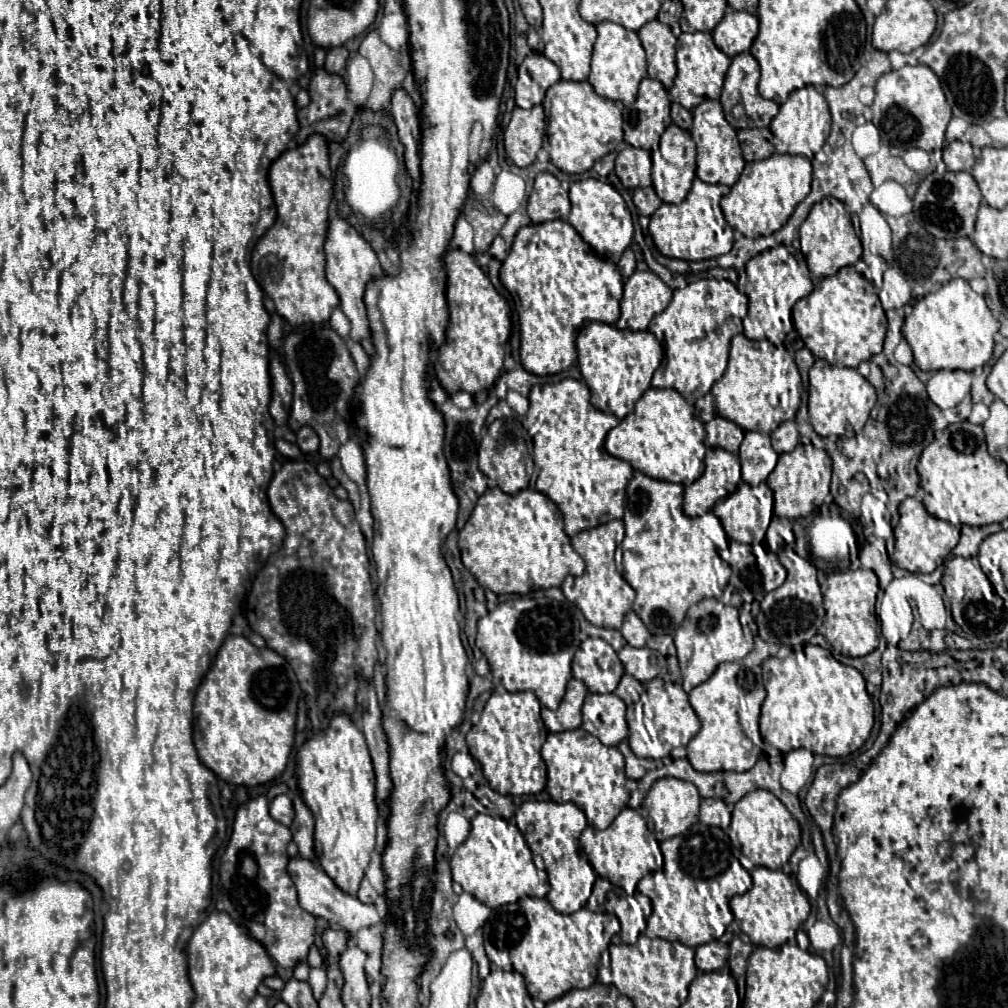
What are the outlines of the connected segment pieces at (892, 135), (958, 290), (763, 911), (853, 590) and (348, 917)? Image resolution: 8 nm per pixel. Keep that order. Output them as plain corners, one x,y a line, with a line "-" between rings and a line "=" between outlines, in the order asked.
905,65
903,69
895,69
895,71
885,73
875,85
875,101
871,105
871,111
873,111
871,121
873,121
873,125
877,125
881,139
887,145
901,147
901,149
919,147
925,151
937,151
943,147
945,129
951,119
951,109
949,109
949,103
945,99
945,93
941,89
937,75
927,65
=
951,279
935,293
927,293
911,307
903,323
903,337
913,349
915,363
923,371
983,367
993,357
993,335
999,331
999,321
991,315
985,297
975,293
965,279
=
767,867
753,869
751,877
753,877
753,887
743,895
733,897
729,903
735,923
751,939
753,945
775,949
795,939
799,925
809,917
811,911
811,905
801,887
793,881
793,877
785,875
783,871
773,871
=
869,569
839,571
829,575
821,585
825,618
818,633
823,635
831,647
847,657
865,657
878,647
875,603
879,591
877,575
=
293,857
289,861
289,875
295,883
295,889
297,889
297,895
299,895
299,905
309,911
311,915
315,917
323,917
325,921
329,921
329,925
337,925
349,933
357,933
361,927
373,927
373,925
379,925
383,919
377,911
375,905
365,905
361,903
357,897
341,891
329,877
327,873
317,867
313,861
307,861
303,857

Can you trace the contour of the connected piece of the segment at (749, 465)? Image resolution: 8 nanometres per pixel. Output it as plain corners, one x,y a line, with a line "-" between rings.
745,431
745,439
739,449
739,459
743,467
743,481
749,485
759,485
775,469
777,453
771,447
771,439
765,433

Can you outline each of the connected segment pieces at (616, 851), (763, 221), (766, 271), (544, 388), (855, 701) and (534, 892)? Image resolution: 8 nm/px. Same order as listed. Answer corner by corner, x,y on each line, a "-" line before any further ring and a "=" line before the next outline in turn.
625,807
617,815
617,819
605,830
587,826
581,834
579,843
589,863
597,871
597,875
611,881
613,885
623,887
627,895
635,893
641,877
645,877
647,873
653,873
663,865
663,856
658,841
649,831
640,810
631,809
631,807
=
773,153
769,159
747,163
731,193
721,199
727,223
745,237
761,237
779,231
795,211
797,203
811,191
811,161
801,155
=
785,245
775,249
767,249
755,255
749,263
738,271
737,289
748,297
748,313
742,320
743,334
751,340
760,341
767,339
773,345
781,347
785,335
793,329
791,309
793,305
807,297
813,291
813,281
803,275
795,257
787,251
=
563,379
555,385
551,383
535,385
529,393
529,411
523,417
523,426
527,430
525,443
535,465
529,488
541,491
551,501
555,501
555,505
563,513
565,533
569,537
577,535
579,531
593,529
599,523
623,517
625,487
629,483
629,477
633,475
633,467
627,461
611,457
603,445
607,431
611,431
617,425
619,425
619,419
615,415
601,413
589,403
589,389
583,381
=
793,653
785,659
769,657
767,661
763,661
763,681
765,681
767,697
765,703
761,705
761,719
759,719
761,737
769,745
777,747
779,751
789,753
793,749
803,747
819,755
845,757
861,749
863,743
867,741
874,725
874,705
865,689
865,679
855,667
843,665
837,659
833,659
831,653
827,653
821,661
809,663
805,667
797,663
=
477,815
471,821
469,837
455,849
451,857
451,873
453,881
457,881
465,893
477,897
491,909
515,903
517,899
529,895
545,898
550,890
547,874
533,863
531,849
527,847
517,825
491,815

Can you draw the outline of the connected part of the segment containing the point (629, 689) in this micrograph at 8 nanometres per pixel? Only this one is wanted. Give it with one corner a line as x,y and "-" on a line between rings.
624,674
615,689
615,695
621,697
627,705
633,705
640,700
643,686
639,681
635,681
631,675

